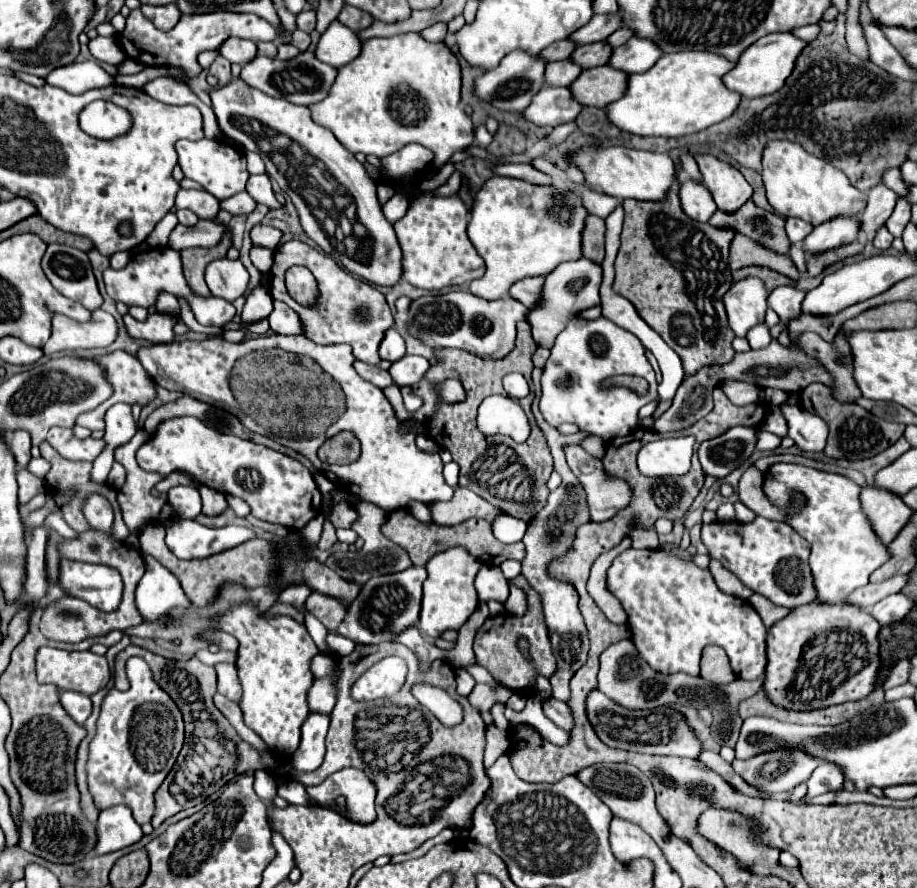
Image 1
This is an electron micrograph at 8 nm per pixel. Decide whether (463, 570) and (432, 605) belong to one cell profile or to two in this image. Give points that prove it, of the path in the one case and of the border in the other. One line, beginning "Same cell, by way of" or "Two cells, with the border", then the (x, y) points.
Same cell, by way of (440, 584)

